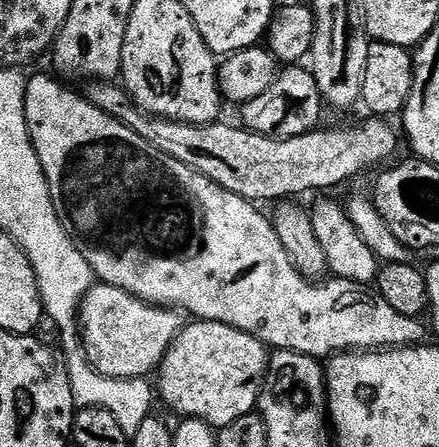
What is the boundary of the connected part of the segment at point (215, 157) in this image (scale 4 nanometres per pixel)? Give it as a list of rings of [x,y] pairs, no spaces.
[[[92,81],[87,87],[86,98],[89,102],[105,111],[107,115],[120,120],[134,133],[141,135],[151,147],[174,157],[174,161],[180,161],[182,165],[202,173],[222,189],[243,199],[249,199],[257,205],[264,205],[263,203],[268,203],[271,199],[284,201],[289,197],[300,197],[296,195],[304,195],[307,191],[328,191],[331,187],[340,187],[347,179],[378,166],[392,151],[392,135],[384,124],[387,122],[380,117],[369,118],[369,123],[364,123],[361,127],[332,127],[329,131],[317,129],[298,137],[273,139],[271,135],[255,135],[240,125],[231,127],[230,124],[224,123],[225,121],[203,123],[194,127],[190,123],[176,123],[173,119],[153,117],[142,113],[139,107],[130,102],[130,96],[123,86],[112,81]]]

